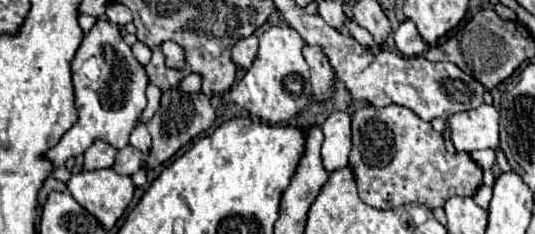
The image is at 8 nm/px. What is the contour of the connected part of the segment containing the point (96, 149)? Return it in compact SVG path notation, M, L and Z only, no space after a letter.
M95 141L95 143L85 151L85 163L83 163L83 167L85 167L87 171L113 167L115 153L117 153L117 149L113 149L111 145L107 145L107 143L103 143L103 141Z

